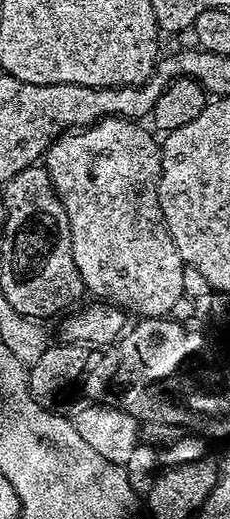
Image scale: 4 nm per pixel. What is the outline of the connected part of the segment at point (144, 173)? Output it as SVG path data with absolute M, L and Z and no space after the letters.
M100 119L92 127L56 139L47 150L45 166L69 217L71 252L84 288L90 294L92 291L96 300L122 307L124 312L132 316L163 317L174 312L177 301L184 298L185 264L163 223L159 204L159 174L163 153L160 140L155 140L156 136L148 131L143 125L129 119Z

